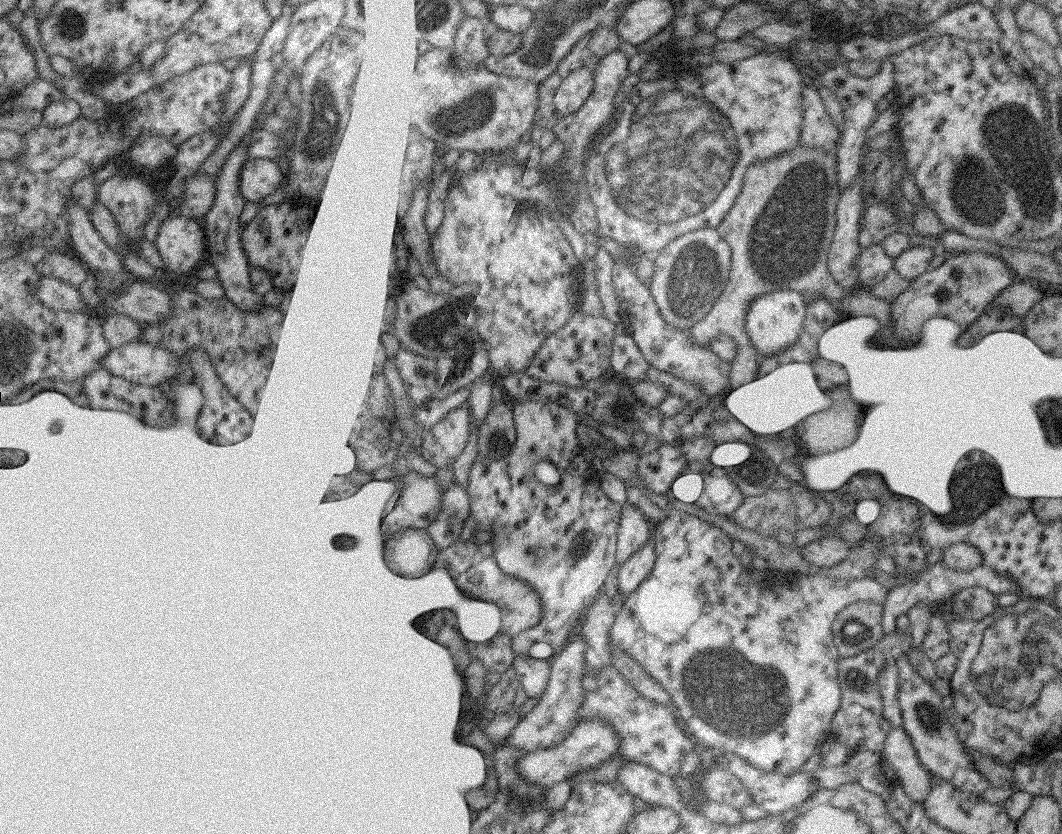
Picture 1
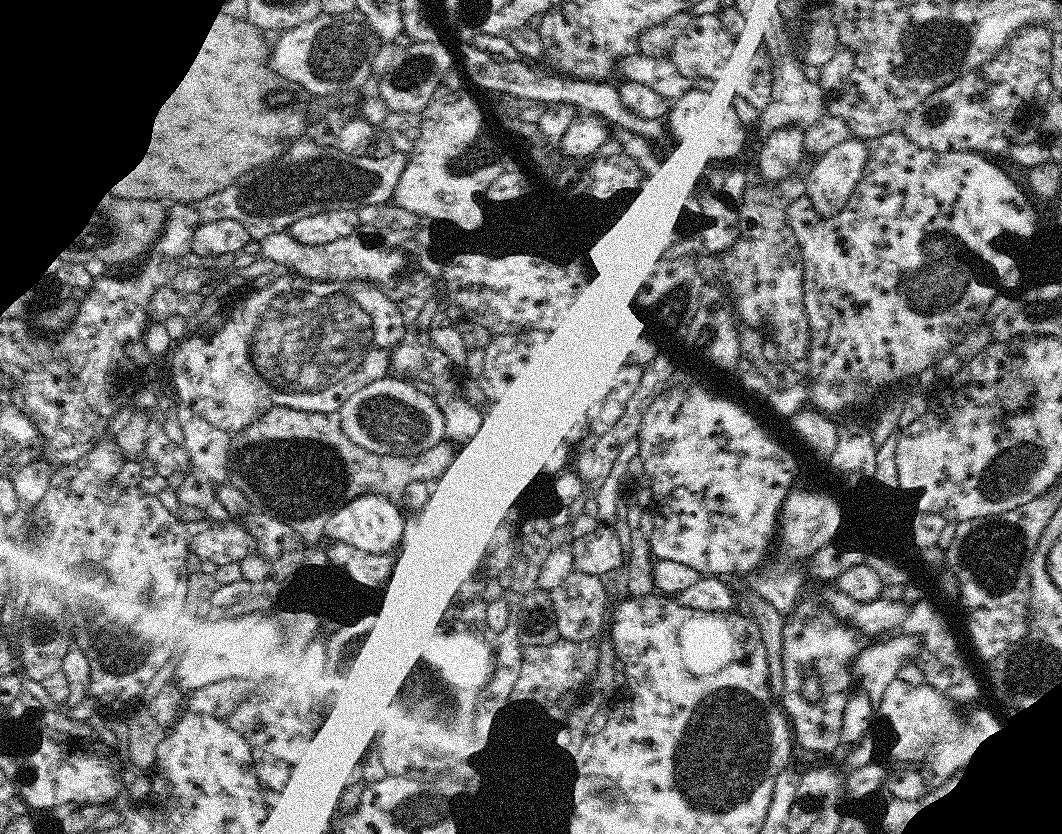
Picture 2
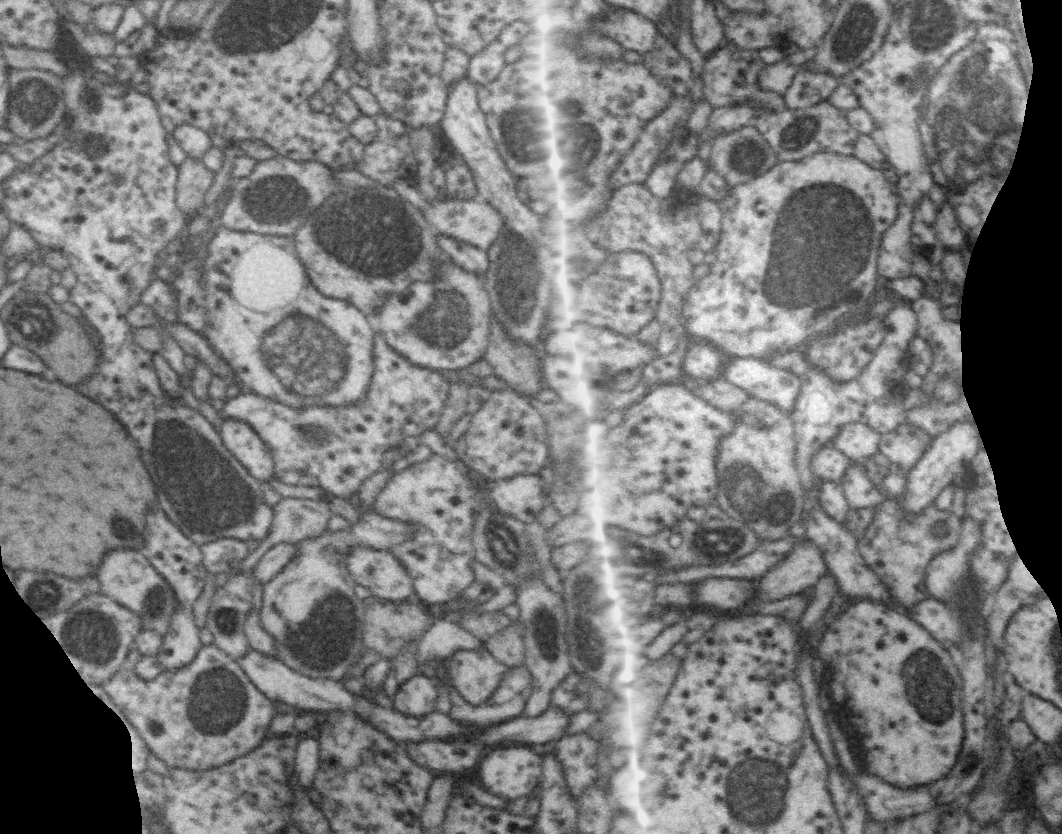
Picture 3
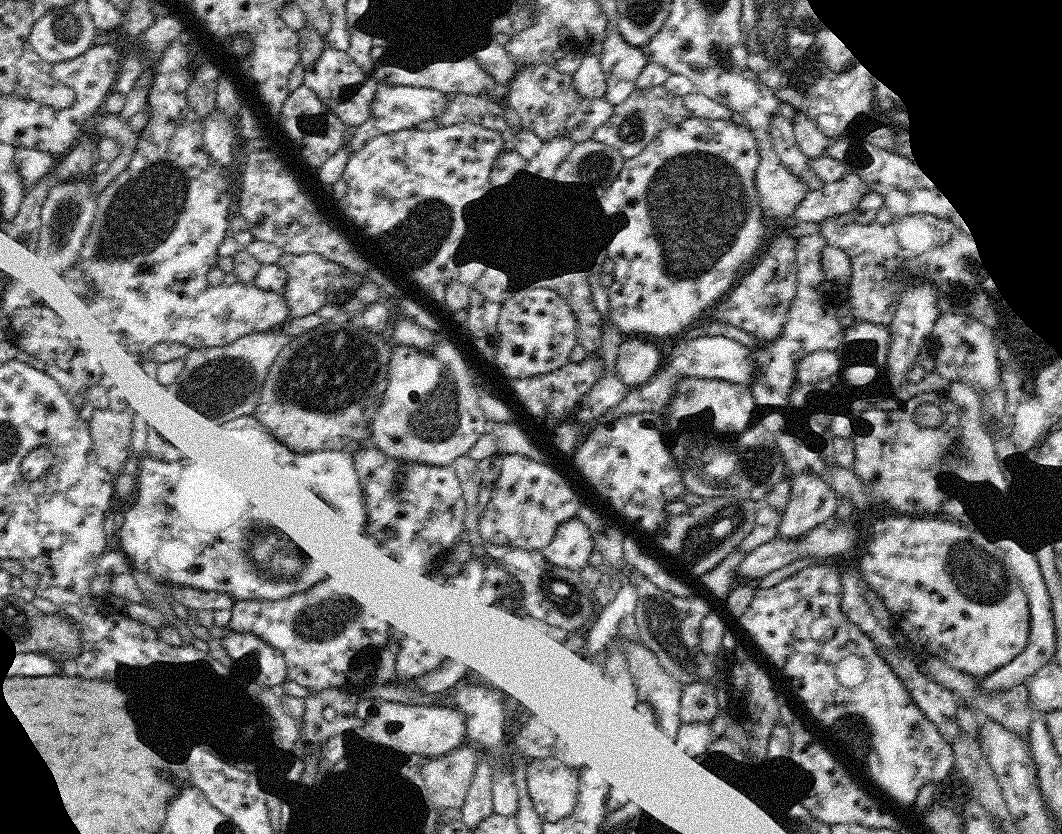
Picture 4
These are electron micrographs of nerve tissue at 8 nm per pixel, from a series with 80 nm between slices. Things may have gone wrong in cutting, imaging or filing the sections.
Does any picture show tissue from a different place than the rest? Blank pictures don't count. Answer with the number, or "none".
none

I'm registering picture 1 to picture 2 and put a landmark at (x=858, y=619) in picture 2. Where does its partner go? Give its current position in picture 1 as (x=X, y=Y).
(x=556, y=707)

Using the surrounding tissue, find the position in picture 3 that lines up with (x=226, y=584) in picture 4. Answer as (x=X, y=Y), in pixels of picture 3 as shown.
(x=246, y=366)

